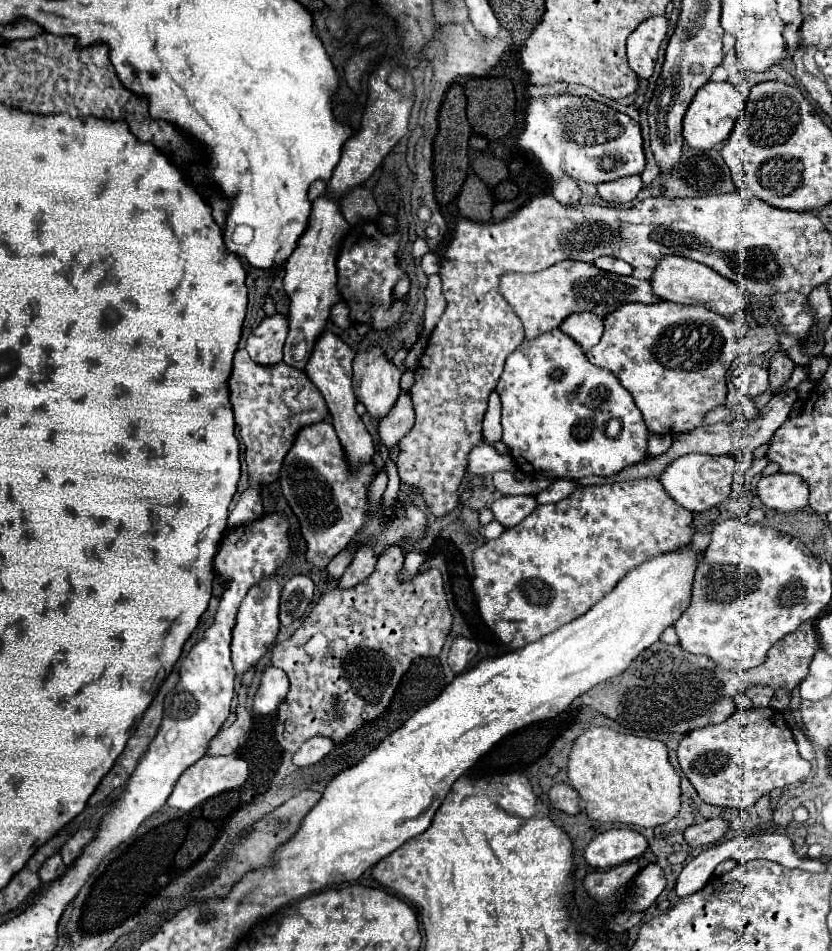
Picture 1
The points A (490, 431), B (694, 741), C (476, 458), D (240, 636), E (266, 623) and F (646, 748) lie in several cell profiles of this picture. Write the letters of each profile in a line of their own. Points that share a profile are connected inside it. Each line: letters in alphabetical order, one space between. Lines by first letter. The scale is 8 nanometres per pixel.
A
B
C
D E
F

